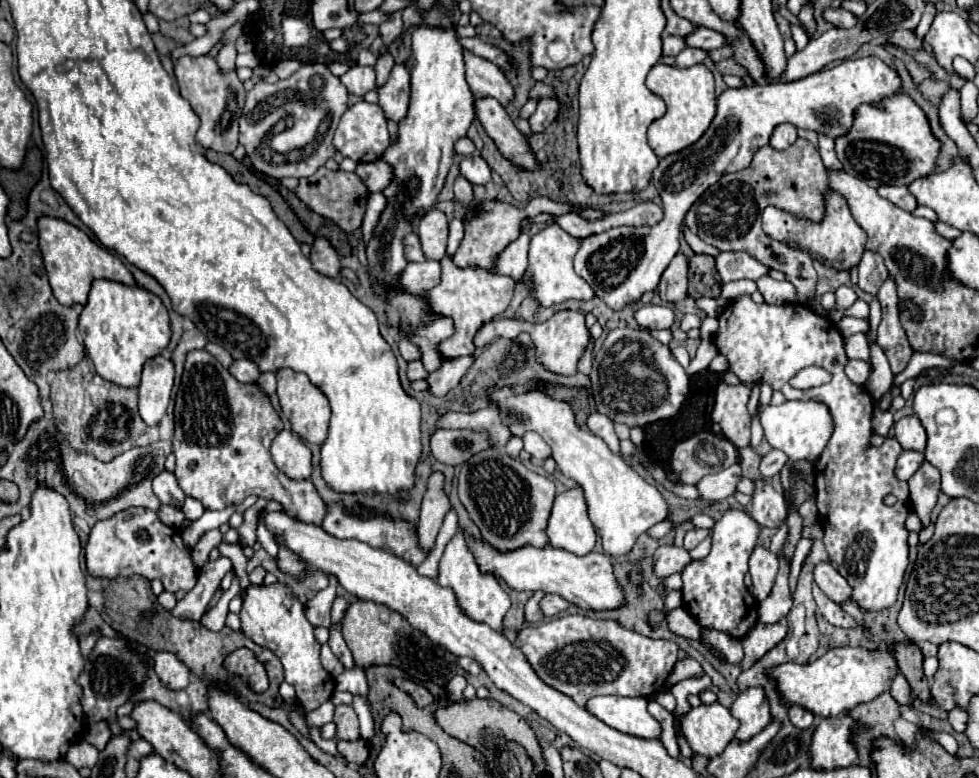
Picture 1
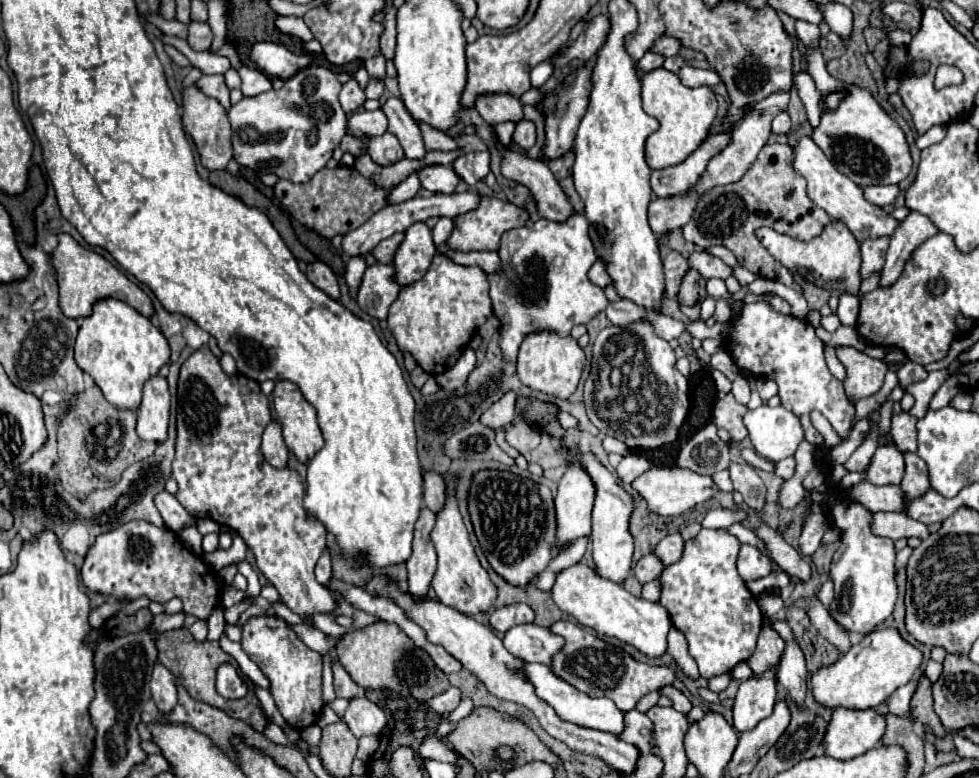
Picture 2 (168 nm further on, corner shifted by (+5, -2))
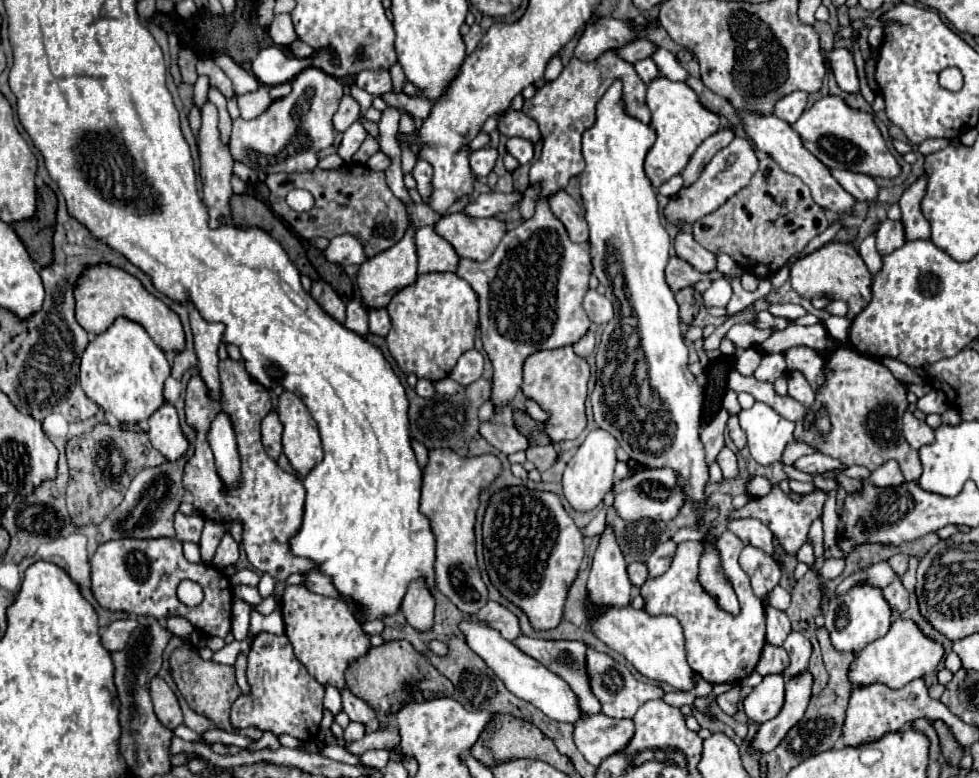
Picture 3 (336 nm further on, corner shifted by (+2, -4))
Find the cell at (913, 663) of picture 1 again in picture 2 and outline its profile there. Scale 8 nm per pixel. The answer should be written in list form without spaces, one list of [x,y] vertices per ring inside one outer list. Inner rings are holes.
[[[920,675],[918,679],[918,687],[912,695],[912,715],[916,721],[920,721],[924,727],[928,727],[926,731],[932,731],[934,735],[944,735],[946,729],[940,723],[940,717],[936,717],[936,713],[932,711],[932,691],[930,691],[932,683],[928,681],[926,675]]]

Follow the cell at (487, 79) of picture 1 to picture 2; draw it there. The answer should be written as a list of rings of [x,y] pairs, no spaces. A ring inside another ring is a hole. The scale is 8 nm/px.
[[[508,93],[478,95],[474,101],[474,107],[484,117],[484,121],[488,121],[490,125],[522,119],[522,105],[520,105],[518,97],[508,95]]]

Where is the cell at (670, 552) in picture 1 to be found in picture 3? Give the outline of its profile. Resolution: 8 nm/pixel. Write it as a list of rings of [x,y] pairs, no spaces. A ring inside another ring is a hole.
[[[629,563],[627,565],[627,575],[629,575],[629,579],[631,579],[633,585],[641,587],[645,583],[645,579],[647,579],[647,567],[645,567],[645,563]]]

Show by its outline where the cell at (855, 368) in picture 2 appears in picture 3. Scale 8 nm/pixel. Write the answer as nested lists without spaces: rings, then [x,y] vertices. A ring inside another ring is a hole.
[[[839,347],[825,363],[825,381],[823,387],[815,393],[815,403],[811,405],[813,415],[819,415],[821,409],[827,411],[831,421],[829,433],[819,433],[815,421],[811,427],[805,427],[807,409],[799,401],[789,395],[777,395],[773,383],[757,381],[755,377],[743,377],[737,371],[729,375],[729,389],[741,393],[747,391],[755,397],[755,401],[763,401],[781,413],[785,419],[791,419],[795,427],[795,441],[803,441],[815,447],[819,453],[835,457],[849,465],[865,465],[867,469],[875,469],[877,465],[895,459],[907,481],[917,481],[921,475],[921,461],[917,451],[903,439],[903,413],[909,407],[907,389],[899,379],[891,375],[891,371],[874,357],[857,353],[855,349]]]

